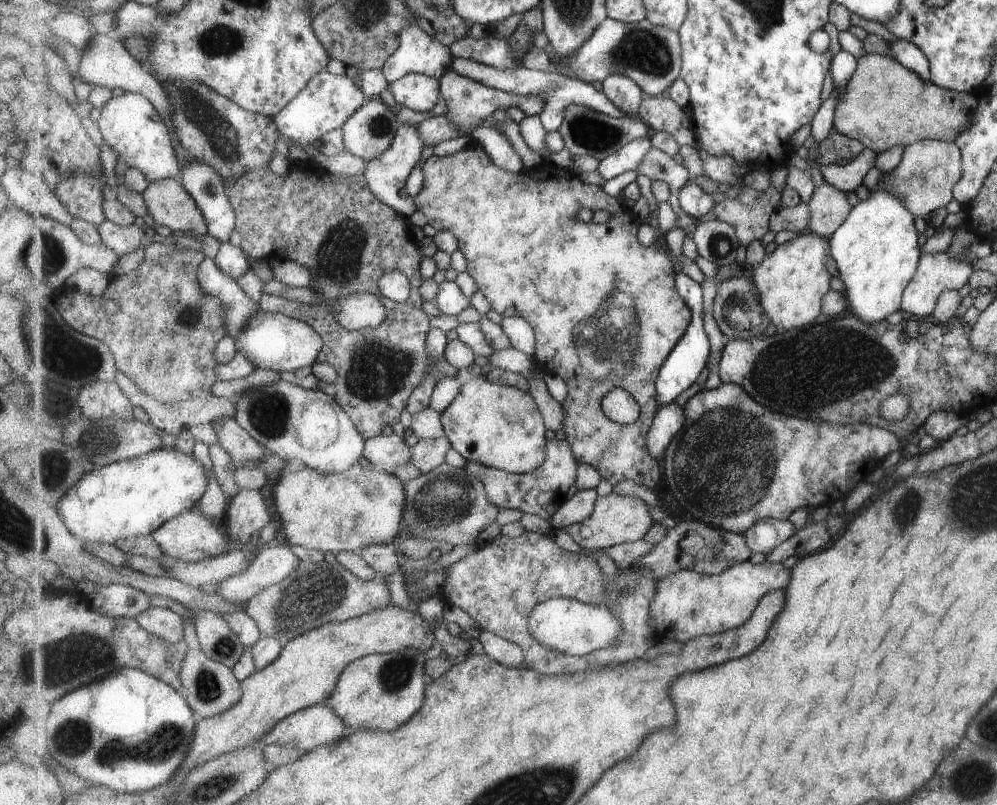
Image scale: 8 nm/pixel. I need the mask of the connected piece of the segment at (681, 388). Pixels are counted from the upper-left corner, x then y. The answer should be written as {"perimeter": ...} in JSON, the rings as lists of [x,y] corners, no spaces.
{"perimeter":[[[682,272],[676,276],[676,283],[681,296],[684,297],[692,308],[692,324],[681,337],[677,346],[673,348],[668,359],[664,362],[664,366],[661,367],[660,375],[656,382],[658,401],[661,406],[673,402],[681,392],[685,392],[689,386],[693,386],[695,382],[698,382],[698,378],[705,371],[705,366],[707,366],[709,354],[711,354],[709,334],[705,332],[705,322],[703,322],[703,312],[705,312],[705,306],[703,306],[703,286],[695,282],[691,276],[687,276],[687,274]]]}

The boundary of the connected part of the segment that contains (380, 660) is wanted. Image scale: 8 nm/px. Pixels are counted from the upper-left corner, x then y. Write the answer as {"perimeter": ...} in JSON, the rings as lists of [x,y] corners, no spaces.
{"perimeter":[[[414,648],[357,659],[341,673],[325,705],[331,707],[351,727],[351,731],[367,728],[387,732],[397,730],[425,702],[430,680],[426,676],[425,663],[423,651]]]}

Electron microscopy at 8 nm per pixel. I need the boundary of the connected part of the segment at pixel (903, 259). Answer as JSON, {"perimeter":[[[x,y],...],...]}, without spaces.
{"perimeter":[[[875,188],[869,193],[868,200],[860,200],[850,208],[847,218],[830,237],[830,254],[837,261],[838,278],[844,286],[845,312],[868,325],[899,310],[901,292],[912,279],[921,254],[912,213],[884,189]]]}

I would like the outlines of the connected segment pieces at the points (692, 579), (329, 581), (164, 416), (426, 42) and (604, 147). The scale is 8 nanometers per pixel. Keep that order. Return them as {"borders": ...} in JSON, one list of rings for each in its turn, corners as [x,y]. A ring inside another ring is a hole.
{"borders":[[[[751,560],[740,562],[739,564],[734,564],[729,568],[726,568],[720,575],[708,575],[705,573],[697,572],[696,570],[689,570],[689,569],[681,569],[677,572],[671,573],[669,576],[657,578],[656,582],[656,598],[652,600],[650,604],[650,619],[649,624],[656,633],[657,642],[661,641],[662,639],[669,638],[675,641],[679,641],[684,645],[696,639],[699,636],[705,635],[716,635],[737,627],[740,627],[742,624],[745,624],[753,613],[756,611],[757,606],[761,602],[761,599],[764,598],[768,592],[776,591],[779,589],[785,589],[789,586],[789,582],[791,582],[792,578],[792,568],[787,569],[783,566],[782,563],[770,563],[767,560],[764,560],[762,563],[753,564]]],[[[323,560],[320,563],[302,563],[286,579],[264,588],[248,602],[246,611],[259,625],[262,630],[262,637],[275,637],[286,645],[289,644],[290,640],[295,640],[303,633],[331,621],[346,621],[389,604],[391,604],[391,590],[385,584],[385,575],[383,573],[376,572],[374,579],[365,580],[355,576],[338,560],[334,563]]],[[[117,372],[115,376],[115,382],[119,384],[119,388],[129,396],[132,403],[136,407],[144,408],[147,414],[150,416],[150,420],[157,428],[161,431],[169,433],[170,435],[178,435],[181,433],[189,433],[193,427],[204,425],[213,422],[216,418],[222,416],[234,417],[237,412],[236,404],[225,397],[215,397],[211,396],[208,399],[202,399],[201,397],[195,397],[194,399],[181,400],[174,403],[166,403],[165,401],[160,401],[154,396],[147,394],[143,389],[140,389],[135,382],[128,378],[126,374]]],[[[409,25],[401,31],[399,48],[381,69],[389,83],[413,73],[441,79],[454,59],[452,46],[432,37],[421,25]]],[[[571,105],[566,108],[563,124],[560,126],[559,133],[563,136],[565,148],[575,156],[585,154],[594,156],[599,160],[611,156],[613,152],[621,150],[625,144],[636,138],[648,137],[649,140],[653,133],[651,126],[639,117],[613,118],[605,113],[593,110],[583,105]]]]}

